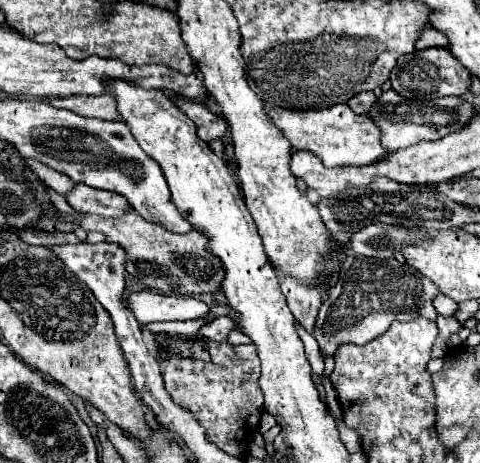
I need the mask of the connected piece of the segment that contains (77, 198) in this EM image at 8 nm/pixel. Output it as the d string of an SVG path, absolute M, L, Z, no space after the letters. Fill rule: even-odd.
M78 183L66 197L66 201L84 213L94 213L100 217L118 217L130 211L130 203L122 195L114 195L112 191L102 191L94 187L86 187Z

